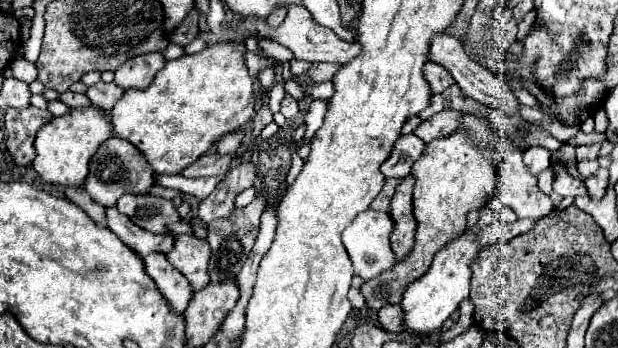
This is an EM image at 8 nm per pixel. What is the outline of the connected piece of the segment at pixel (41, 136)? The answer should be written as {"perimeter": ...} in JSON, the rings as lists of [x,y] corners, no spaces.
{"perimeter":[[[96,106],[90,108],[72,108],[68,116],[54,118],[46,126],[40,128],[36,136],[36,158],[32,162],[34,170],[40,174],[44,182],[54,186],[82,186],[88,176],[88,162],[98,150],[98,146],[112,136],[112,124],[100,114]]]}

